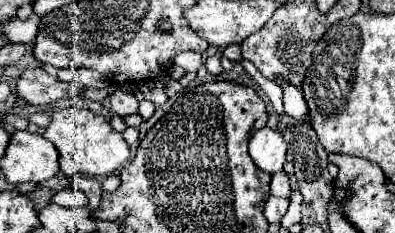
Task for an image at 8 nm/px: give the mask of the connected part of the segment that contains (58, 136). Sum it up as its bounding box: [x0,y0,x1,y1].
[44,108,130,178]

